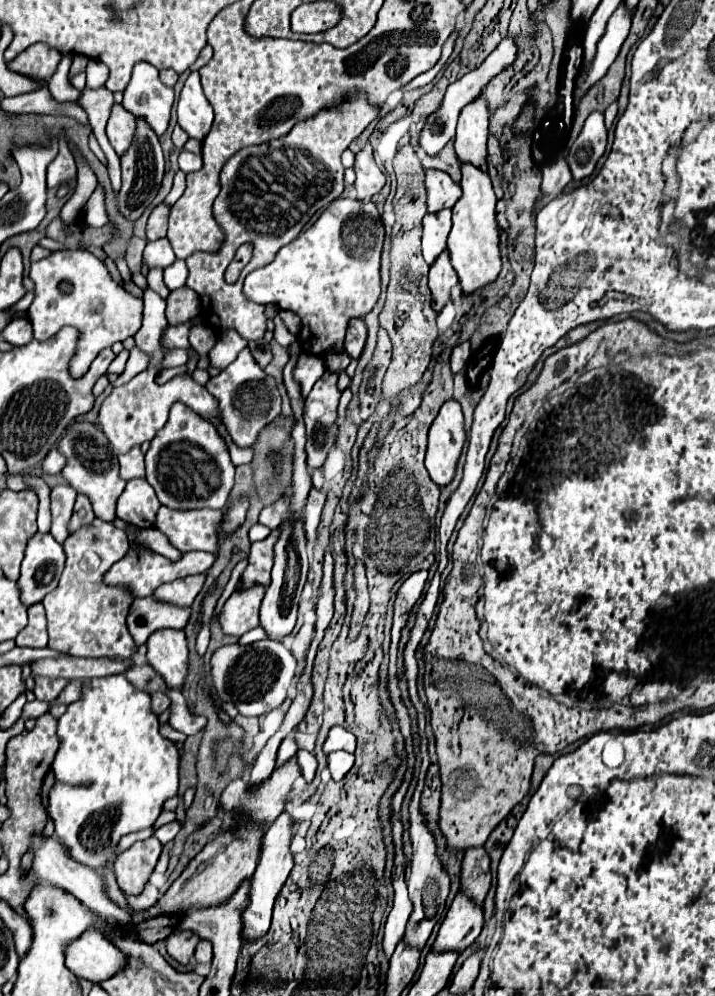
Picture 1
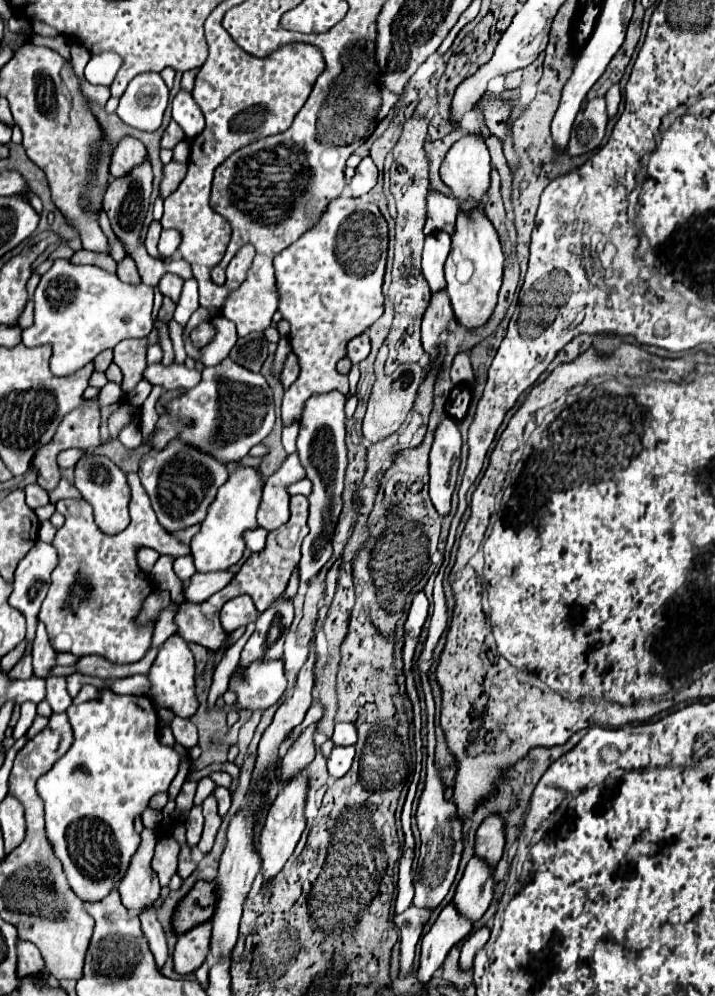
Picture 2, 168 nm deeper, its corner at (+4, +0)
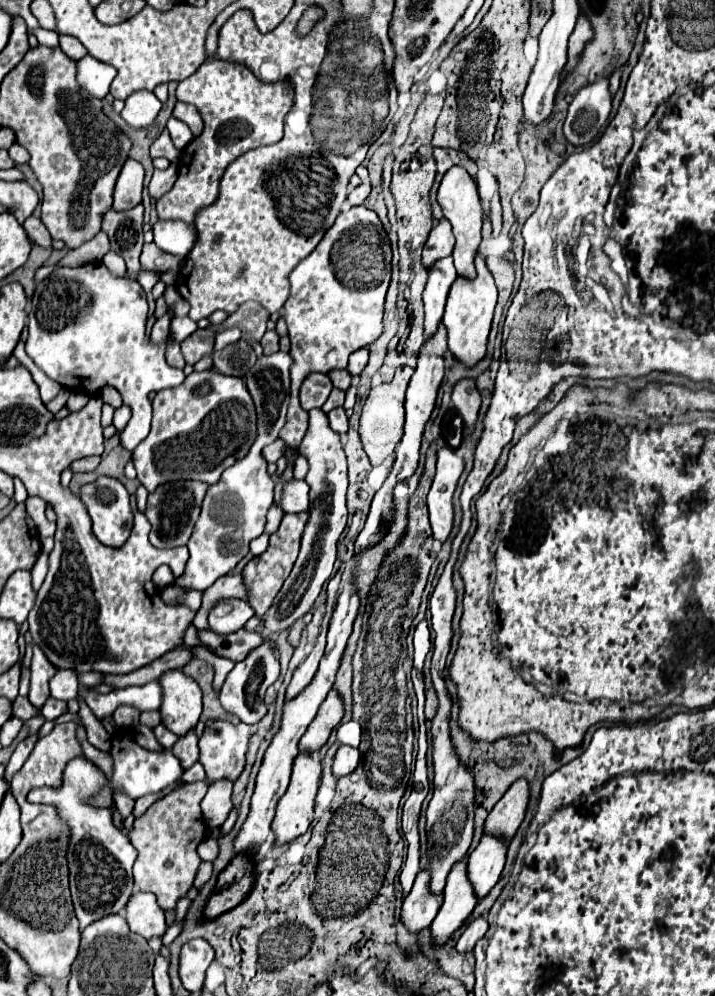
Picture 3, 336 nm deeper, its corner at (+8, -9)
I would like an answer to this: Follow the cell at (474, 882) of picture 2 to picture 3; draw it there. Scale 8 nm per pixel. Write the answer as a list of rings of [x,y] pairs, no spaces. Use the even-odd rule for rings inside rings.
[[[483,836],[479,846],[469,854],[467,876],[473,884],[477,900],[483,900],[489,890],[497,884],[503,864],[505,864],[507,846],[495,836]]]

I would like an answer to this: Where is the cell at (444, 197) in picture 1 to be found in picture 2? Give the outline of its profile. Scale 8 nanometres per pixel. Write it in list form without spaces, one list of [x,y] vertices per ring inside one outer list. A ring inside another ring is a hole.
[[[429,191],[425,235],[433,235],[433,233],[439,233],[439,231],[453,235],[457,211],[459,211],[459,207],[457,207],[457,203],[453,203],[453,197],[441,195],[437,191]]]

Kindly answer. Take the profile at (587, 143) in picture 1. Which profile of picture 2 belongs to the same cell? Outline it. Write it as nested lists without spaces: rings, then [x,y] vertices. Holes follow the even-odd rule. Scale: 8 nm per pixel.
[[[595,97],[587,101],[573,121],[567,153],[571,157],[577,157],[597,149],[601,145],[601,139],[605,137],[605,125],[607,125],[605,97]]]

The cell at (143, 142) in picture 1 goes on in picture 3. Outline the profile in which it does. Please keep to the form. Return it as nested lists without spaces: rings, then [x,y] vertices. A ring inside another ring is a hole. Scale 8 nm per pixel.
[[[143,204],[131,210],[109,210],[103,216],[103,232],[111,240],[111,248],[127,262],[127,278],[137,280],[141,274],[139,254],[143,248]]]

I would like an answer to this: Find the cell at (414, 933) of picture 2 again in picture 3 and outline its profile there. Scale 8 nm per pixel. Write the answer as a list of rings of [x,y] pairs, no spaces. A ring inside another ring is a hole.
[[[419,872],[411,894],[403,902],[399,920],[411,934],[417,934],[423,928],[429,928],[441,902],[441,896],[433,896],[429,892],[429,872]]]

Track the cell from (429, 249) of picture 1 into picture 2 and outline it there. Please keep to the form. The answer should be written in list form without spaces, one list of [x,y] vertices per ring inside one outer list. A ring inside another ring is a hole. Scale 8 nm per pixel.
[[[445,233],[429,235],[425,239],[423,249],[423,275],[431,287],[431,293],[437,293],[445,289],[445,277],[443,277],[443,265],[451,251],[451,237]]]

